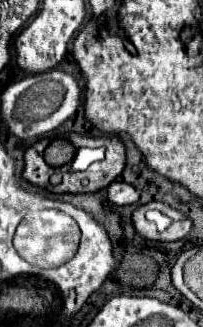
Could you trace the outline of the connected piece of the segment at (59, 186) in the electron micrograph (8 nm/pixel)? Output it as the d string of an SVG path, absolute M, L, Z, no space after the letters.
M106 137L104 139L104 147L106 147L106 157L94 165L90 165L86 171L80 171L80 173L70 173L70 167L64 165L64 167L48 167L42 153L44 153L44 143L38 141L34 143L32 147L28 147L26 155L24 155L24 179L36 187L44 187L48 189L50 193L96 193L100 189L106 189L124 169L126 165L126 151L124 151L124 145L118 137Z

